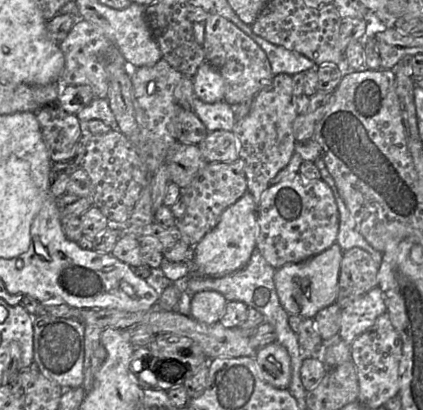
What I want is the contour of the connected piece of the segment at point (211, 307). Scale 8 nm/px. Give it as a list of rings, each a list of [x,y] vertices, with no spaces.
[[[213,290],[200,291],[191,295],[190,316],[204,324],[219,322],[224,314],[227,300]]]

